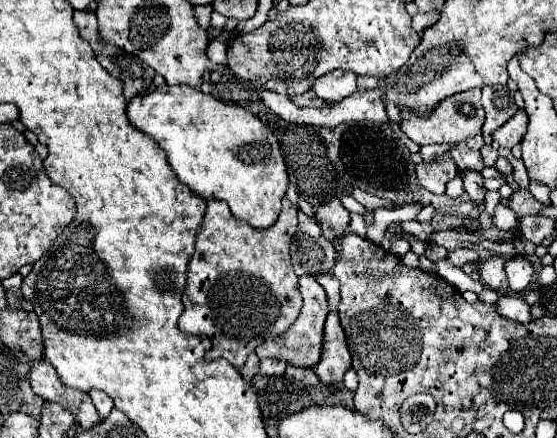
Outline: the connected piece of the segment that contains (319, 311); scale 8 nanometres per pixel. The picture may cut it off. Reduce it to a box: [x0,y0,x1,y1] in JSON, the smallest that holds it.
[255,275,329,367]

